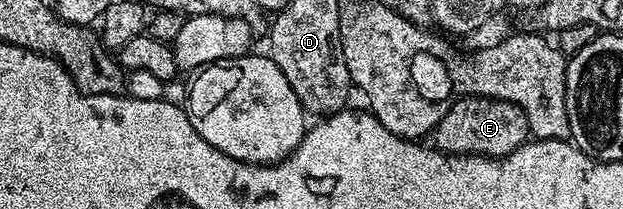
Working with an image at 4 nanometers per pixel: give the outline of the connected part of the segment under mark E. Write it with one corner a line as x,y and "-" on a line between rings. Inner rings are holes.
472,94
452,104
444,120
432,131
433,145
447,154
484,154
488,158
505,158
518,150
531,137
528,116
515,102
484,98

